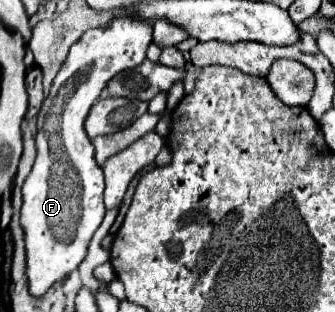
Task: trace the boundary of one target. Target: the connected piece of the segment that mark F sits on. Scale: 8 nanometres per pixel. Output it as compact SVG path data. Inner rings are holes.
M117 16L107 26L87 30L85 36L71 46L43 102L37 116L37 158L23 184L21 210L27 276L33 296L45 294L53 282L63 280L83 262L87 246L103 222L105 180L103 170L95 162L93 144L85 132L85 120L105 84L117 72L135 68L145 60L147 46L153 42L151 28L151 22L139 20L137 16Z

